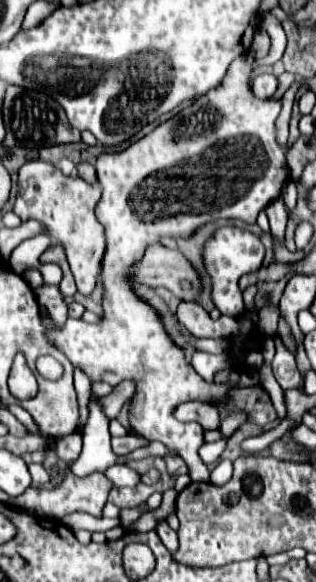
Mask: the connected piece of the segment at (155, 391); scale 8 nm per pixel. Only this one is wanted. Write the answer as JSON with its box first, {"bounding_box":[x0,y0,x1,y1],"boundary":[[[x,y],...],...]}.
{"bounding_box":[42,55,290,482],"boundary":[[[244,55],[230,65],[230,71],[224,75],[222,83],[206,93],[202,99],[194,101],[184,109],[176,119],[170,119],[156,127],[150,135],[130,145],[126,151],[100,155],[96,159],[96,173],[102,185],[102,199],[96,205],[96,217],[106,229],[106,255],[104,255],[104,294],[102,323],[86,323],[68,317],[66,327],[58,329],[48,312],[42,313],[42,320],[48,327],[48,340],[58,345],[72,365],[82,367],[92,381],[106,381],[118,385],[122,379],[136,381],[136,395],[130,405],[130,425],[132,431],[142,435],[148,441],[160,441],[168,449],[178,451],[184,459],[192,482],[208,482],[210,471],[202,463],[198,449],[202,445],[202,427],[198,423],[180,423],[174,417],[176,405],[184,401],[208,401],[222,399],[226,391],[255,386],[259,383],[258,373],[241,374],[238,383],[204,383],[204,379],[184,361],[184,353],[170,341],[162,323],[158,321],[156,311],[140,301],[130,291],[130,279],[126,279],[126,267],[142,255],[146,243],[156,243],[160,237],[190,237],[192,231],[204,223],[218,219],[240,219],[244,223],[256,223],[256,217],[262,209],[276,201],[282,195],[282,187],[290,181],[290,169],[286,163],[286,147],[276,139],[276,119],[282,109],[282,101],[270,99],[260,101],[250,91],[250,67],[254,57]]]}

